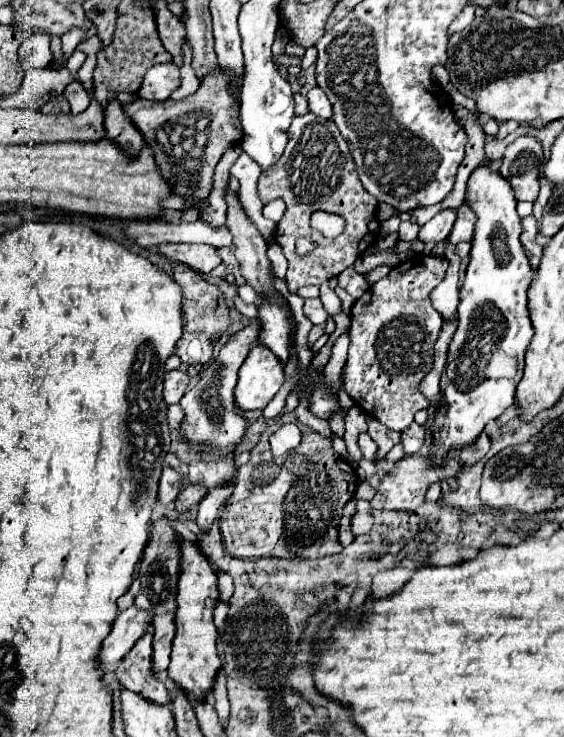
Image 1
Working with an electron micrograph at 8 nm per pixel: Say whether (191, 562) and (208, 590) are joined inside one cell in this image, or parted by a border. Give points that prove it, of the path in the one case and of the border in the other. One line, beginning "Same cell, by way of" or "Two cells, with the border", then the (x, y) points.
Same cell, by way of (206, 578)

